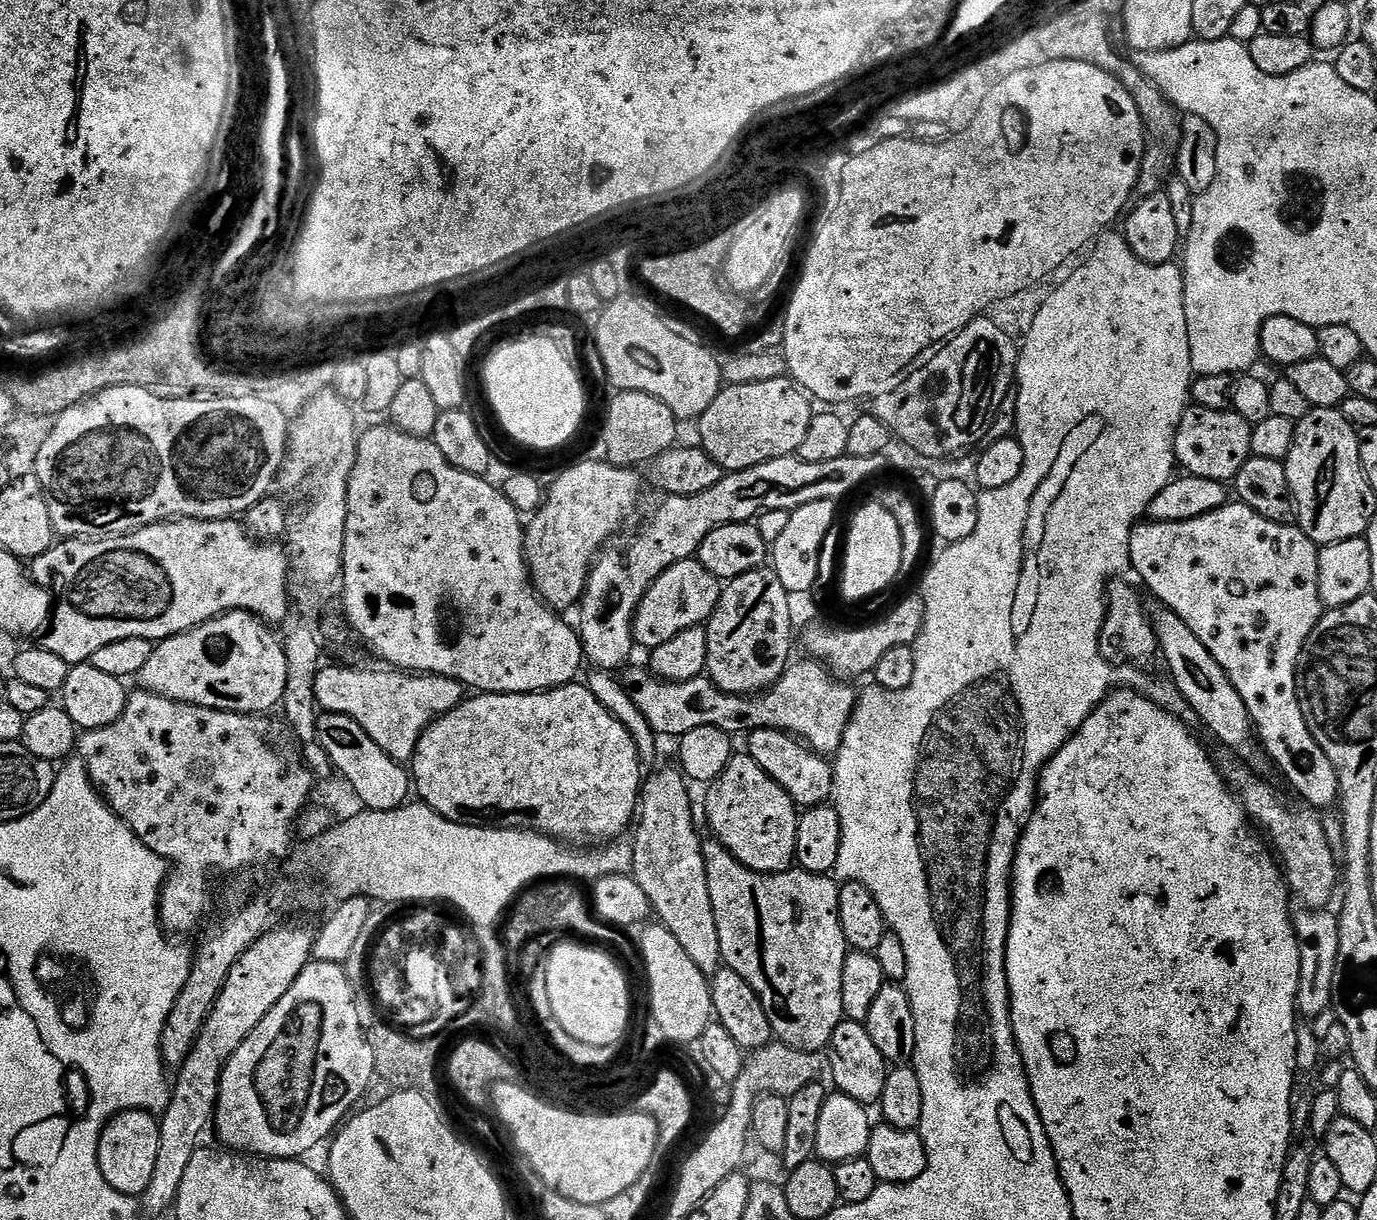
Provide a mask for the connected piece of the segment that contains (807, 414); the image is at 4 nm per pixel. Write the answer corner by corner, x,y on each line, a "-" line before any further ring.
788,376
770,378
766,382
750,382
749,384
729,384
721,387
720,393
710,402
710,406
698,418
701,428
701,444
706,454
722,466
725,473
741,472
747,468
758,466
762,462
770,462
774,458
782,458
799,453
802,438
806,438
806,430
810,430
810,422
814,415
813,401
802,391
799,384

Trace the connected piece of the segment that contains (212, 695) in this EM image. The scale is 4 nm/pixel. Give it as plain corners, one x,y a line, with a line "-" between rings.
226,612
202,626
172,636
169,640
159,641
153,647
146,666
142,666
134,678
135,683
140,683
137,685
143,691
219,712
252,716
256,712
268,712
271,708
279,709
286,690
287,656
281,637
276,637
271,631
275,632
265,621
250,612

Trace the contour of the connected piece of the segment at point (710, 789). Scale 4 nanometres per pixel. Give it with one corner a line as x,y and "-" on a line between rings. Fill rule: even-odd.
733,755
720,777
707,785
706,792
704,812
712,827
711,835
738,863
755,872
787,872
793,867
800,821
798,806
754,758

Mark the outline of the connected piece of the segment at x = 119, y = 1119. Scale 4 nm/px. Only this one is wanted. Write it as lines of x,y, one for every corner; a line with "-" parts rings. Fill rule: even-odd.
119,1112
105,1126
98,1142
98,1166
102,1170
102,1178
116,1192
133,1198
143,1197
150,1186
150,1178
154,1174
154,1165
158,1163
158,1142
160,1141
160,1121
151,1112

